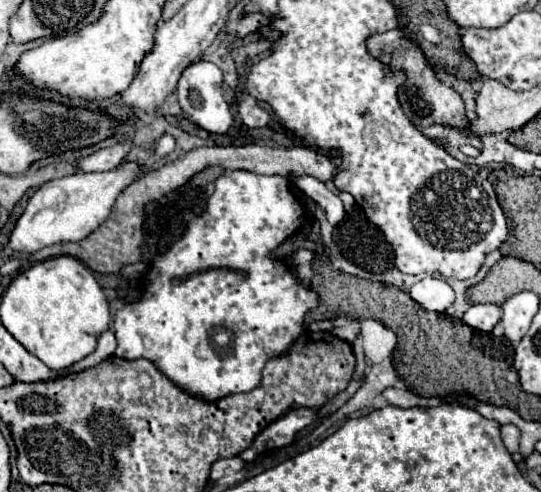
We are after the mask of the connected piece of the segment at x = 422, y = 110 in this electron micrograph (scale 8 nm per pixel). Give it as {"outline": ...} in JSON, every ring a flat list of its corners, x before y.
{"outline":[[399,29,381,33,381,35,371,35,367,39,367,53,375,59,379,59,381,63,385,63,391,71,403,71,405,73,405,81,401,85,401,89,397,91,399,103,403,107,403,113,409,117,409,121,421,129,421,127,429,127,435,123,441,125,449,125,449,127,457,127,457,129,467,129,469,119,465,115,465,107,463,101,459,97,459,93,447,85,443,85,433,69,427,65,421,49,409,41]]}

